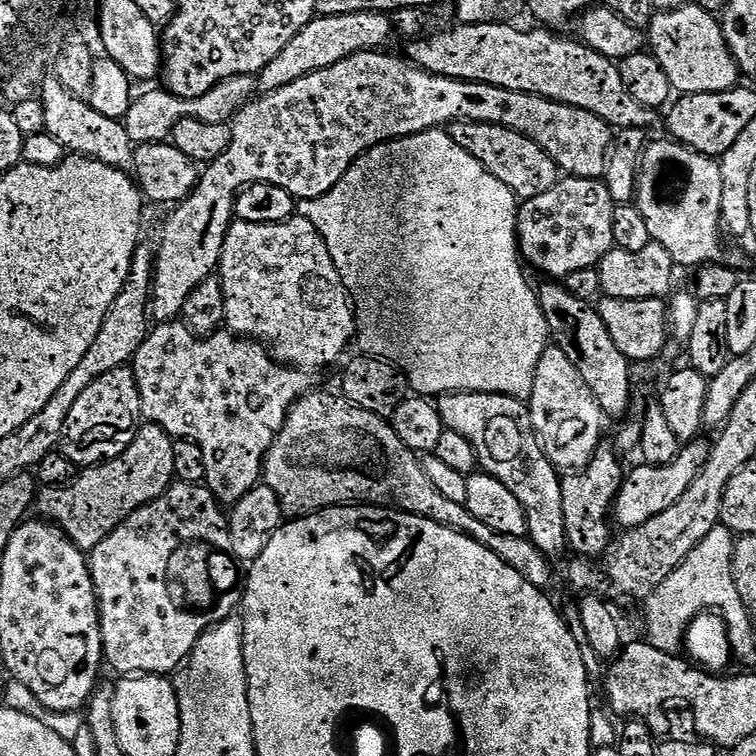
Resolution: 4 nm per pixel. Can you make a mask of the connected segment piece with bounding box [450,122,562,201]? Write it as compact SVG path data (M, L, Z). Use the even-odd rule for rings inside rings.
M456 122L451 125L450 135L466 154L478 158L498 182L510 186L521 201L530 198L538 198L540 194L546 194L548 190L556 185L561 179L562 173L557 168L554 158L546 154L546 150L538 142L534 142L529 136L518 134L506 126L497 124L470 124L467 122Z

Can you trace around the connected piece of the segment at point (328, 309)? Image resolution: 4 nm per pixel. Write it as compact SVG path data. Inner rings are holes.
M297 214L282 224L255 224L254 222L237 219L235 223L229 227L228 237L222 250L218 275L220 277L220 285L224 288L224 301L226 302L224 318L227 327L231 329L233 333L271 346L277 352L279 359L287 365L297 370L328 368L336 364L332 358L332 352L338 352L341 356L344 356L345 353L349 351L348 343L354 340L358 332L352 297L348 294L348 287L342 282L342 274L338 274L338 266L334 266L334 258L330 258L330 250L322 238L322 234L318 234L316 227L304 216Z

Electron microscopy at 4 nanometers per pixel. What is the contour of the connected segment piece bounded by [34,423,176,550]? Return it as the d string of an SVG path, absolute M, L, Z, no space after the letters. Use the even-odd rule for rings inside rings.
M145 423L137 432L132 445L118 458L108 460L105 464L85 467L76 479L67 486L45 487L37 495L34 508L43 519L64 529L67 536L78 547L91 550L106 539L127 516L134 514L142 506L146 506L152 500L157 500L164 495L172 487L175 475L173 437L156 424Z

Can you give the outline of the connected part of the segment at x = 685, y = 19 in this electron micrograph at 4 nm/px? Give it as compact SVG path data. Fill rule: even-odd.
M687 3L673 12L657 11L650 21L651 28L650 51L677 93L728 92L737 87L736 79L741 79L742 73L728 48L721 21L699 3Z

